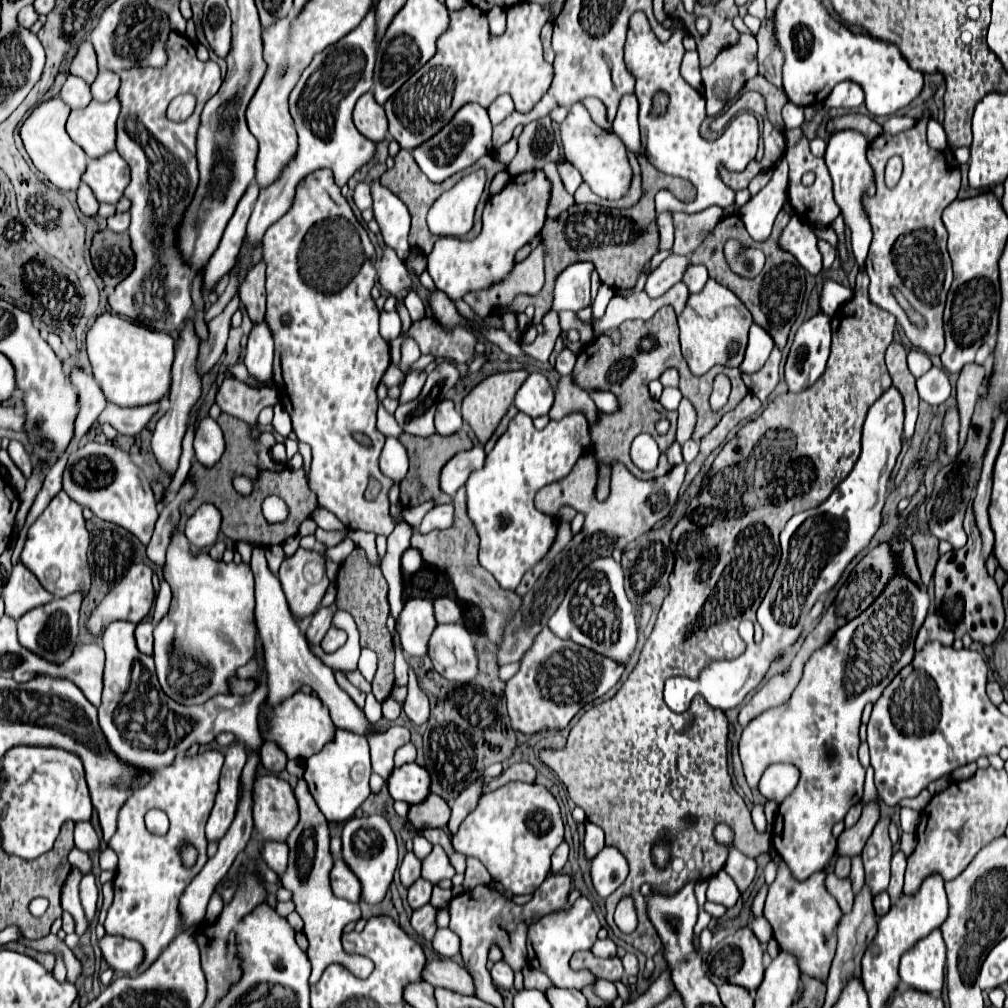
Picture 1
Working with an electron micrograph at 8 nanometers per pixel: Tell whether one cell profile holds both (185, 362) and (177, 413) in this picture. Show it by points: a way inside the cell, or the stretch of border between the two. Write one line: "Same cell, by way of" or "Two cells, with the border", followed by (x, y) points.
Same cell, by way of (184, 388)

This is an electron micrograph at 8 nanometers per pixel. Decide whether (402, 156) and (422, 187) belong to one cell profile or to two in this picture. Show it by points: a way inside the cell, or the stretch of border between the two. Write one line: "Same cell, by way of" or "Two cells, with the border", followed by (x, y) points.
Same cell, by way of (413, 168)

